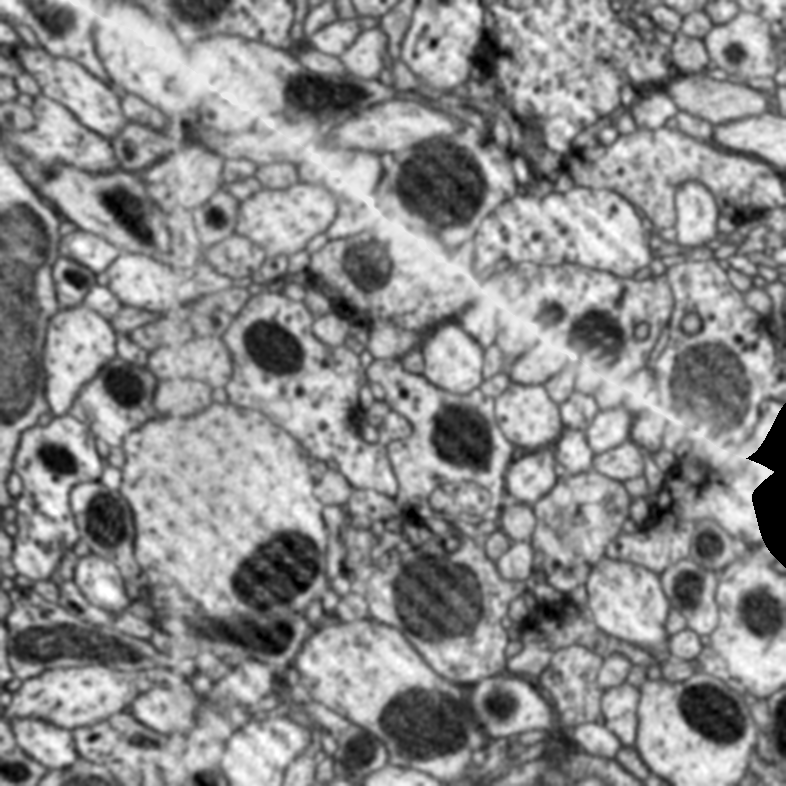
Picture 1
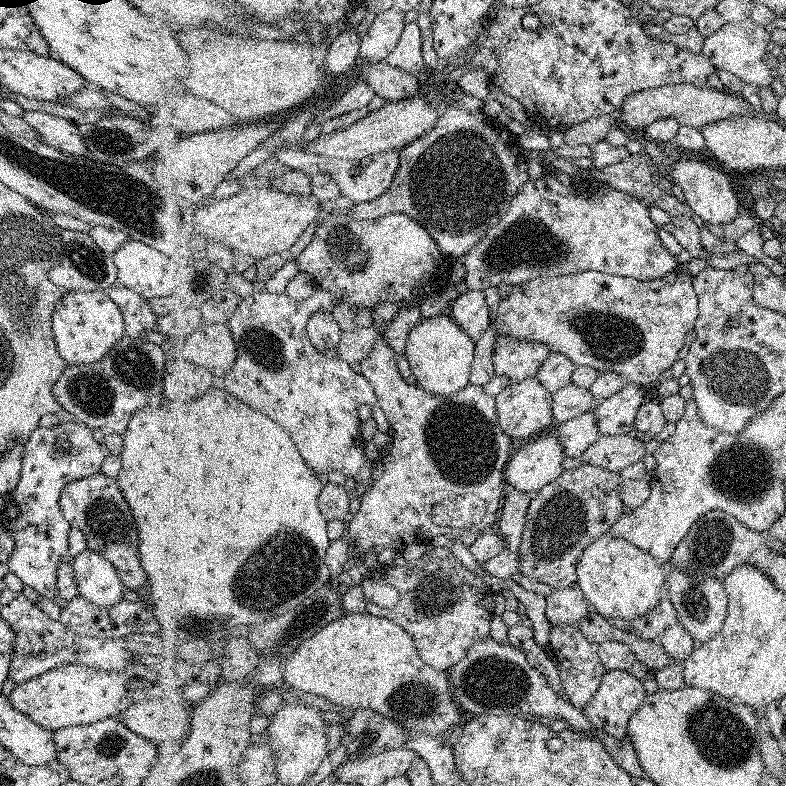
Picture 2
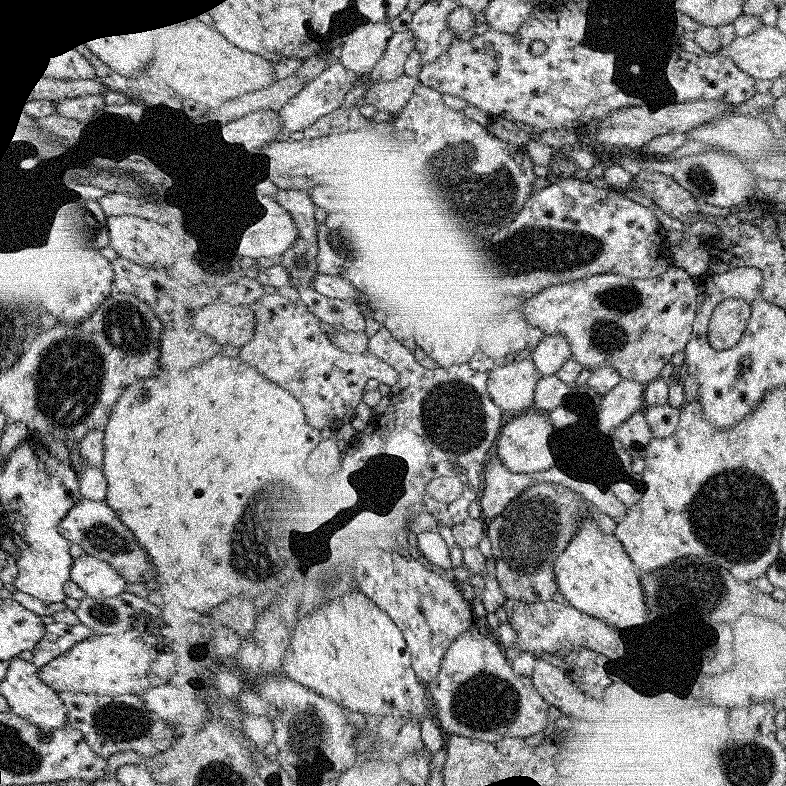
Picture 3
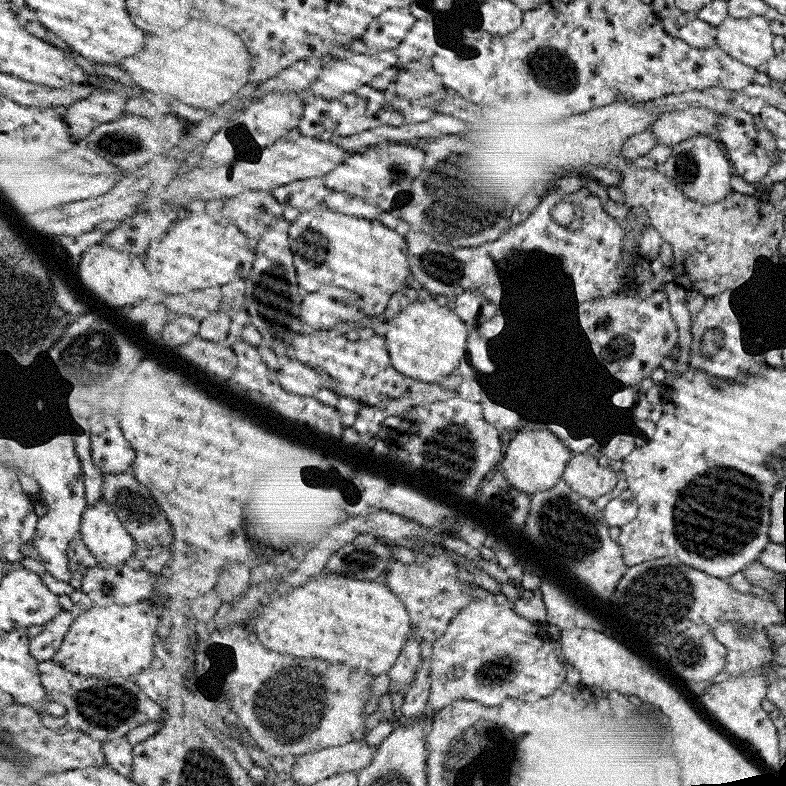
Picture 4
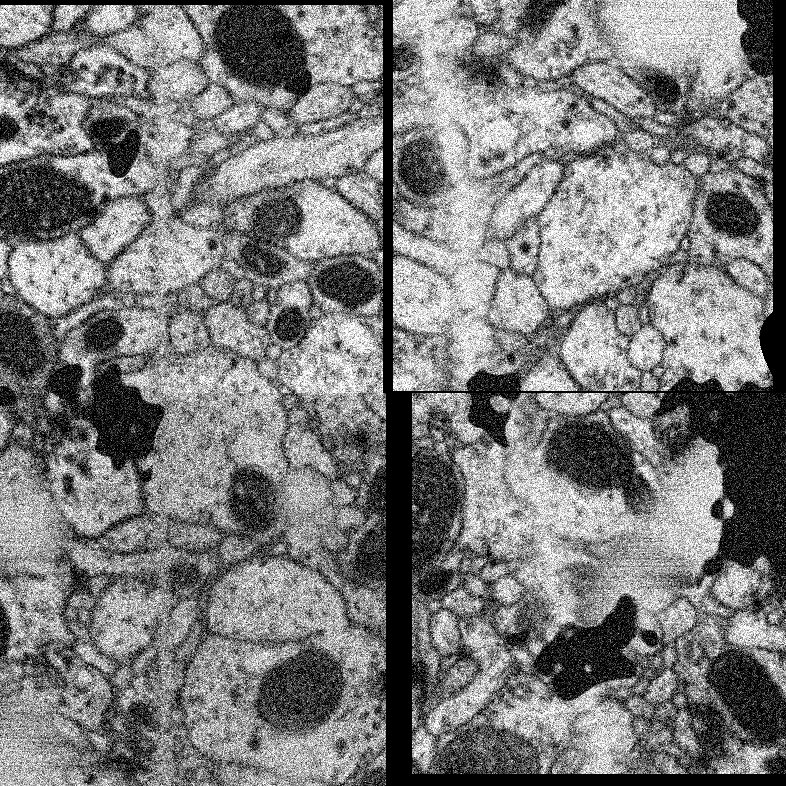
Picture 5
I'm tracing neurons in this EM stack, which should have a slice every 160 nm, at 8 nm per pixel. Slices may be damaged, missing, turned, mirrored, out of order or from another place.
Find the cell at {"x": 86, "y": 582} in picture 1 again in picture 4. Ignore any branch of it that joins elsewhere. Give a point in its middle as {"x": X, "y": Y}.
{"x": 105, "y": 539}

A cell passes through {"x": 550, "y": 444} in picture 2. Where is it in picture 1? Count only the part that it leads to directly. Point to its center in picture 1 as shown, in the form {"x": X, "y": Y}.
{"x": 531, "y": 477}

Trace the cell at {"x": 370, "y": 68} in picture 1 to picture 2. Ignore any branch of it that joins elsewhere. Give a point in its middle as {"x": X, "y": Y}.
{"x": 409, "y": 53}

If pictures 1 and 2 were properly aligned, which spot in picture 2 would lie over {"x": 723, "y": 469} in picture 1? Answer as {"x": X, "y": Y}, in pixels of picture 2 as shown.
{"x": 726, "y": 449}

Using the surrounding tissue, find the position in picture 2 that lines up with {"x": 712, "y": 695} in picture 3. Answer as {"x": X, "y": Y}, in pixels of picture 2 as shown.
{"x": 705, "y": 678}

